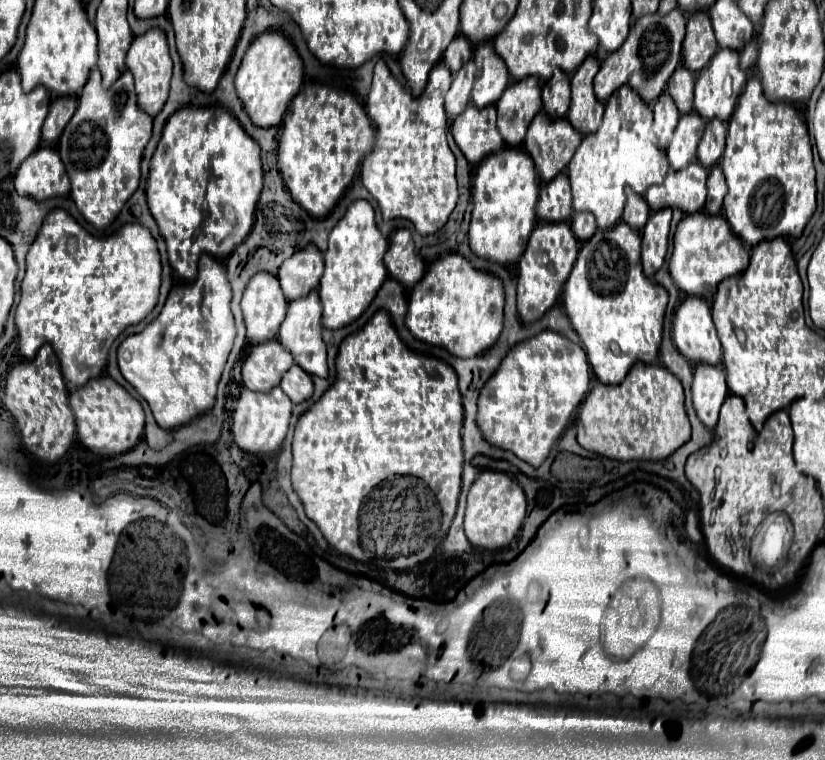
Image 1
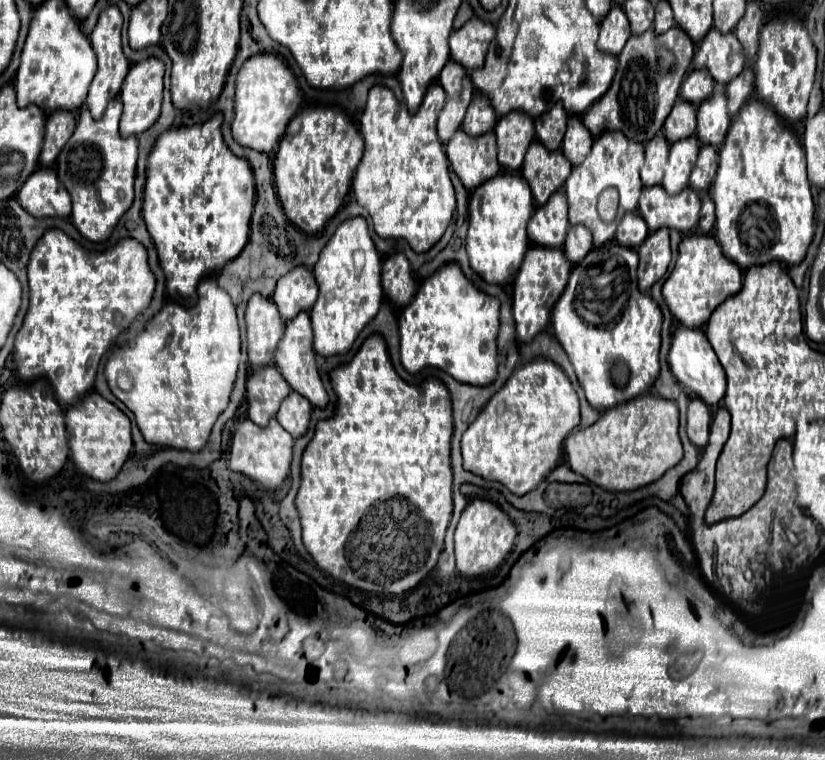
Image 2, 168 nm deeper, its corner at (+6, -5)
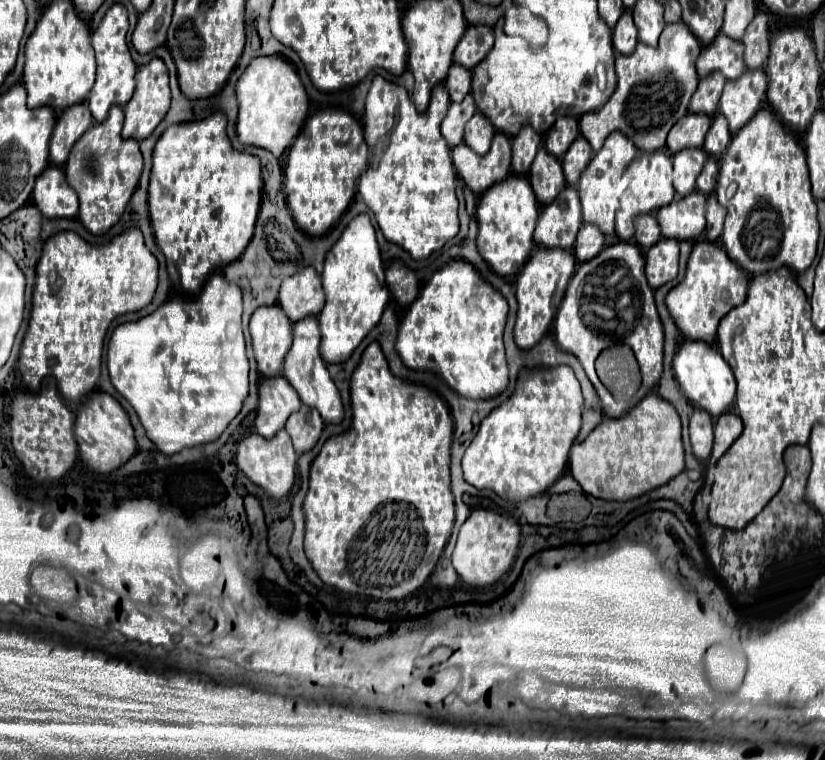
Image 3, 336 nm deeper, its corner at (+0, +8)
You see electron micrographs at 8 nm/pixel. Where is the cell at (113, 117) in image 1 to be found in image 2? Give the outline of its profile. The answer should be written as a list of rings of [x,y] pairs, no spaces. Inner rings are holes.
[[[113,99],[107,105],[107,111],[99,121],[91,117],[87,107],[81,107],[81,117],[75,129],[75,135],[67,141],[55,171],[59,181],[69,191],[73,199],[71,221],[79,233],[89,241],[105,241],[123,213],[133,203],[133,181],[135,181],[135,163],[137,163],[137,137],[123,139],[119,133],[119,119],[123,113],[121,99]]]

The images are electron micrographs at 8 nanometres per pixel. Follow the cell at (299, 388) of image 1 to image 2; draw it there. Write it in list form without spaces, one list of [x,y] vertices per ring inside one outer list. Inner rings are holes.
[[[289,393],[289,397],[283,401],[277,413],[277,421],[293,439],[299,439],[301,435],[305,435],[309,427],[311,411],[313,407],[309,399],[303,399],[303,395],[297,395],[297,393]]]

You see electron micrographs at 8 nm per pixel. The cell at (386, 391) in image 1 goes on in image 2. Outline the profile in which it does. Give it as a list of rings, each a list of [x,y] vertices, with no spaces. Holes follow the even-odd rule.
[[[371,335],[359,353],[353,357],[351,363],[341,365],[331,373],[333,389],[337,393],[339,405],[337,413],[333,419],[319,421],[317,431],[307,445],[301,461],[301,487],[295,497],[295,507],[301,517],[301,527],[303,527],[303,545],[307,553],[313,557],[313,561],[319,565],[319,569],[327,571],[333,579],[343,581],[345,585],[359,589],[367,595],[379,595],[379,597],[397,597],[405,591],[411,591],[421,583],[421,579],[435,567],[439,553],[443,549],[443,537],[447,531],[447,525],[451,521],[451,511],[453,511],[453,499],[451,499],[451,489],[453,489],[453,473],[451,473],[451,435],[453,435],[453,415],[451,415],[451,397],[447,387],[441,381],[431,381],[425,383],[423,387],[407,385],[393,369],[385,341],[379,335]]]

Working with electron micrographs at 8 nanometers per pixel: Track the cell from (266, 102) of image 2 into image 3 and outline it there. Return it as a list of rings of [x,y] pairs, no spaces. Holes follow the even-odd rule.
[[[257,56],[245,68],[237,82],[237,102],[239,102],[239,118],[237,118],[237,138],[241,144],[261,146],[277,158],[293,144],[297,130],[301,130],[307,108],[309,96],[301,78],[297,76],[291,62],[281,56]]]

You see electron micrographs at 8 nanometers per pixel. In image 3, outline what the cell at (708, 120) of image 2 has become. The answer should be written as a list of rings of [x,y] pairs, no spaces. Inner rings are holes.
[[[717,112],[713,116],[713,124],[705,136],[705,152],[709,156],[715,156],[719,158],[723,152],[725,152],[725,146],[729,144],[729,138],[731,138],[731,132],[729,132],[729,126],[727,126],[727,118],[723,116],[723,112]]]

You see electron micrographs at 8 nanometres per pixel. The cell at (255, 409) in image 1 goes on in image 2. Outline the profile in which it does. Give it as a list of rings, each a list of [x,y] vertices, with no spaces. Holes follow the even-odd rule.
[[[245,419],[239,423],[239,427],[233,435],[233,445],[231,445],[231,453],[229,453],[229,467],[231,467],[231,471],[241,473],[241,475],[249,477],[251,481],[263,485],[265,489],[279,489],[289,475],[291,453],[293,453],[293,439],[279,425],[277,419],[271,419],[271,423],[265,429],[257,427],[249,419]]]

